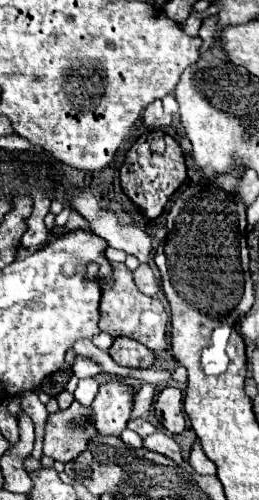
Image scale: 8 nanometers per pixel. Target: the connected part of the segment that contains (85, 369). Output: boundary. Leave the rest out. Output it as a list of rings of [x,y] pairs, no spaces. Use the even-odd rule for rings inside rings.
[[[76,356],[72,372],[76,378],[90,378],[90,376],[98,376],[102,372],[102,368],[94,360],[88,360],[84,356]]]

